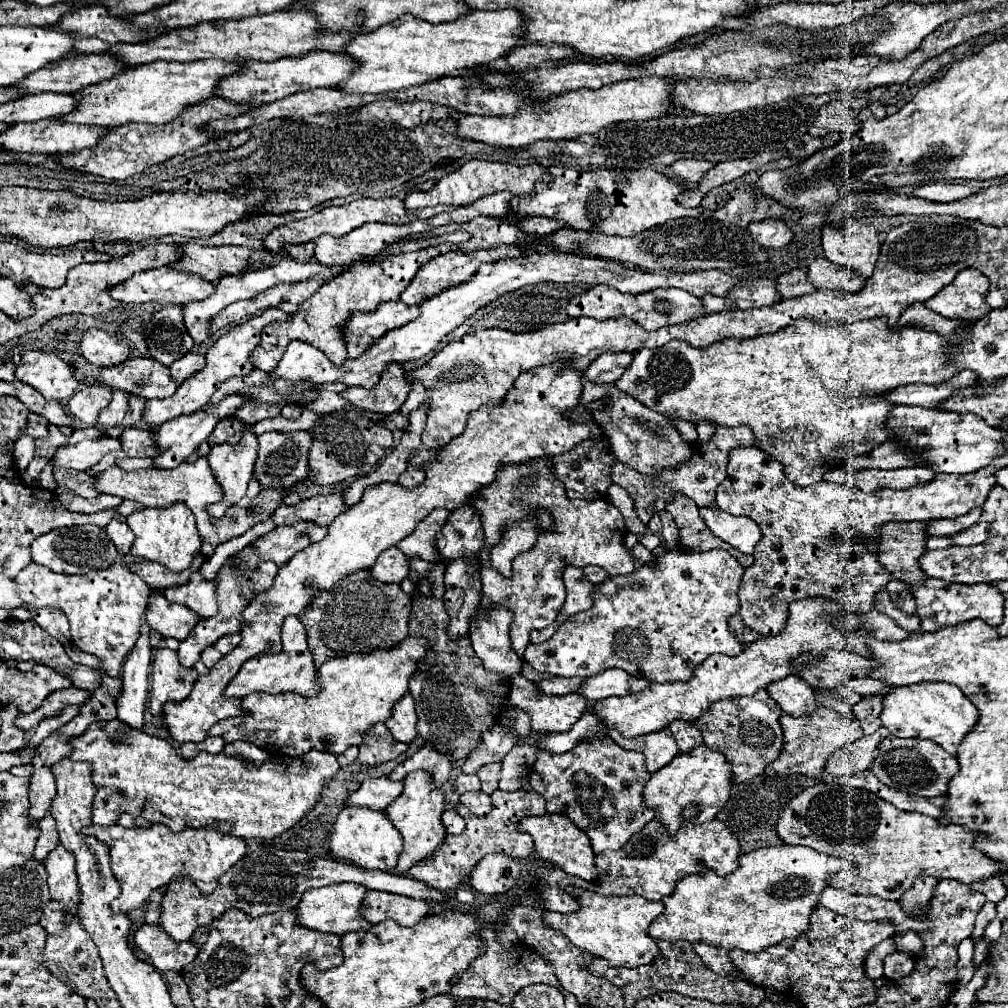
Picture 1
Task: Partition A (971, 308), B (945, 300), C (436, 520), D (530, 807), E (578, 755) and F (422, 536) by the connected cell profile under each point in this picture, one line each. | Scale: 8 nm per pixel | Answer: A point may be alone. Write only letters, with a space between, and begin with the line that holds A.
A B
C F
D
E

